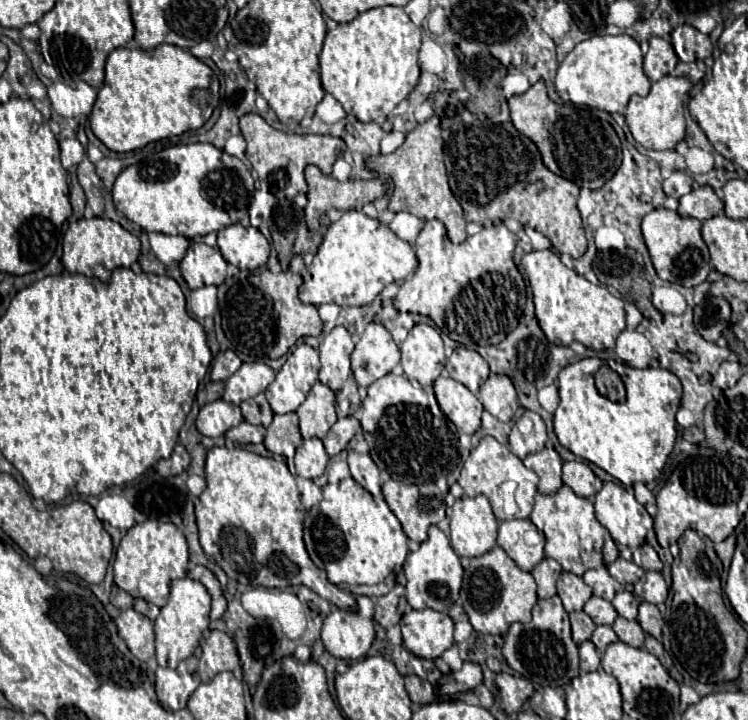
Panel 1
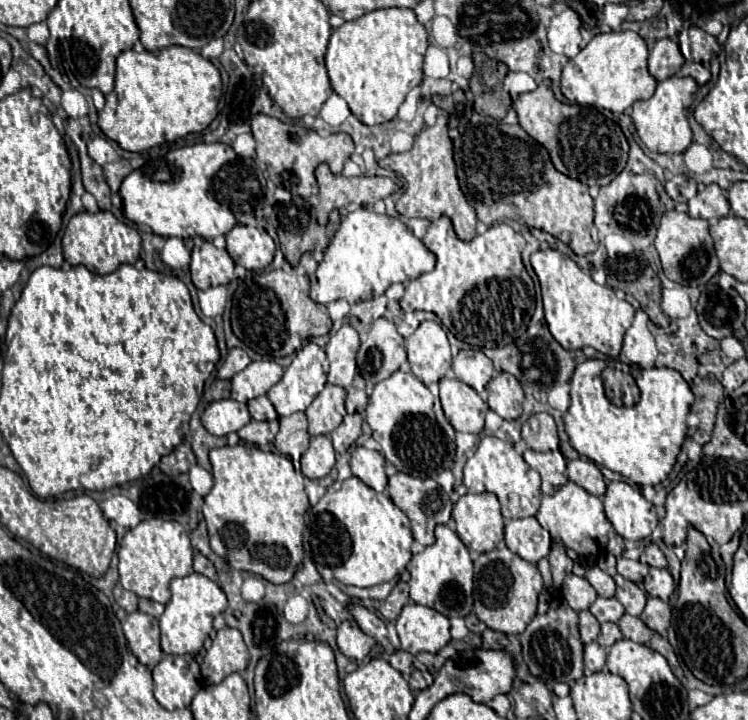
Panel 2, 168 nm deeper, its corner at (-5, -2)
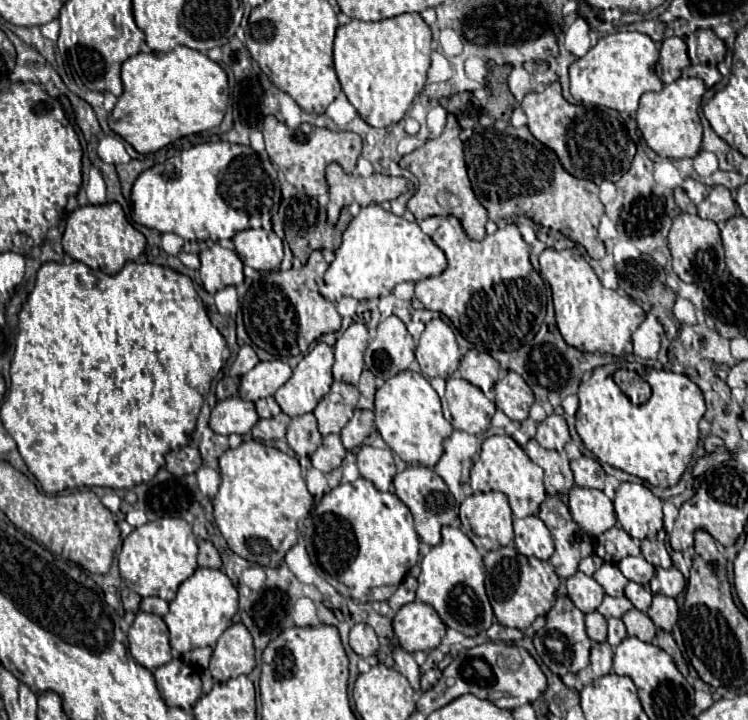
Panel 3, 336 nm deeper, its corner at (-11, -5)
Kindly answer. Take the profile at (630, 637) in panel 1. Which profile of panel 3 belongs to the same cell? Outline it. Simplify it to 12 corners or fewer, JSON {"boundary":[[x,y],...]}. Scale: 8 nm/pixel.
{"boundary":[[633,608],[623,616],[629,636],[655,640],[657,628],[647,614]]}

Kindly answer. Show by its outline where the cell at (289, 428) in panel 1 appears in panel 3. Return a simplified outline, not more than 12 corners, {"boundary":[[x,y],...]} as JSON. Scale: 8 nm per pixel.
{"boundary":[[313,414],[291,418],[287,444],[311,456],[321,444]]}

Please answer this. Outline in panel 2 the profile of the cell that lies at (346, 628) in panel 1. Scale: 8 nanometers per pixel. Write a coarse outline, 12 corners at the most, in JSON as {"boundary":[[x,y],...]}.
{"boundary":[[355,621],[337,629],[337,645],[345,657],[361,661],[375,641]]}

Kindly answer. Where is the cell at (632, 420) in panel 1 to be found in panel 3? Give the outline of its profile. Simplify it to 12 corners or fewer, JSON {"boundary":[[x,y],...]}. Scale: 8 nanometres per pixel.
{"boundary":[[615,364],[581,382],[577,434],[599,462],[675,486],[705,414],[685,374],[649,368],[633,406]]}

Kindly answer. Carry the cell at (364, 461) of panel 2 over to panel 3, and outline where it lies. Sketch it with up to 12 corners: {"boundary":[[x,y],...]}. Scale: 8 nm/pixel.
{"boundary":[[361,446],[359,474],[381,492],[391,488],[395,460],[391,450]]}

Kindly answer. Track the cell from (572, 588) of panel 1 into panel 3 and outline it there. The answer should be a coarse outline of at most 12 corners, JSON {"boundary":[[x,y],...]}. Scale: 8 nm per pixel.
{"boundary":[[583,572],[567,578],[567,596],[585,614],[595,612],[603,588]]}

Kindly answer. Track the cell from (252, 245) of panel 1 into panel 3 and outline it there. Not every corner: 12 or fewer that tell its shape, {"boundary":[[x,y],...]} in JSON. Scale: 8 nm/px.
{"boundary":[[273,230],[233,236],[235,252],[255,270],[277,270],[283,242]]}

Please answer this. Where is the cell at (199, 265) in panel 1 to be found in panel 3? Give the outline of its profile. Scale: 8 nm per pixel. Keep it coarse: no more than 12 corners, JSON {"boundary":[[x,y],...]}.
{"boundary":[[217,242],[199,252],[209,294],[243,284],[241,258]]}

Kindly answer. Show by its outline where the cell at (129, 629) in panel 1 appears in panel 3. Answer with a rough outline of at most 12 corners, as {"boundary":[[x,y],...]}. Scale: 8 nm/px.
{"boundary":[[139,612],[127,638],[141,666],[171,660],[161,616]]}

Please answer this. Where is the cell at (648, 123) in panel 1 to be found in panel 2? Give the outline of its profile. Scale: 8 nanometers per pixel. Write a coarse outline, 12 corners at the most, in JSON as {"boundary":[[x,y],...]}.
{"boundary":[[693,77],[661,81],[631,119],[649,151],[691,145]]}

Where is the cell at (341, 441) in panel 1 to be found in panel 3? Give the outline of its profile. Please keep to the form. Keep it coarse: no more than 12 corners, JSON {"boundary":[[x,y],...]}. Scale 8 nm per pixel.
{"boundary":[[355,410],[341,430],[347,450],[359,448],[373,428],[371,410]]}

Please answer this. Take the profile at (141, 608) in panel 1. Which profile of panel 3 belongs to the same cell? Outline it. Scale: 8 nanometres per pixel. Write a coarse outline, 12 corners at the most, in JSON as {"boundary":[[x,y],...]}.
{"boundary":[[143,598],[141,610],[165,616],[169,606],[161,598]]}

